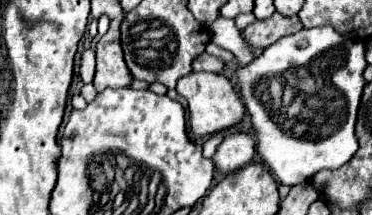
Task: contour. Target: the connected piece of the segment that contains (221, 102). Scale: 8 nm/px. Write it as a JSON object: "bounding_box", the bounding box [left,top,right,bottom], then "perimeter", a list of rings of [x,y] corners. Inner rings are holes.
{"bounding_box":[177,73,245,137],"perimeter":[[[189,73],[187,77],[181,77],[177,83],[177,93],[183,95],[189,103],[189,123],[193,137],[205,137],[213,135],[217,131],[225,131],[229,127],[235,127],[245,117],[245,107],[235,93],[231,81],[225,75],[217,73]]]}

